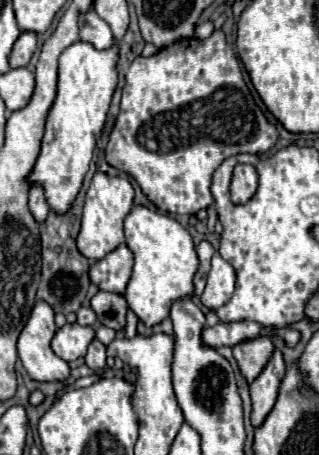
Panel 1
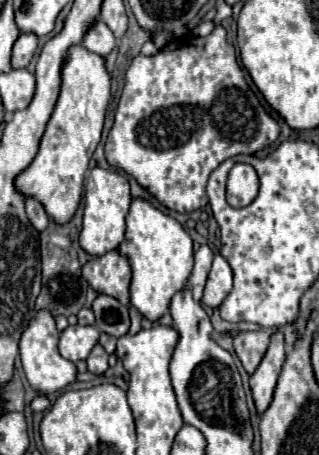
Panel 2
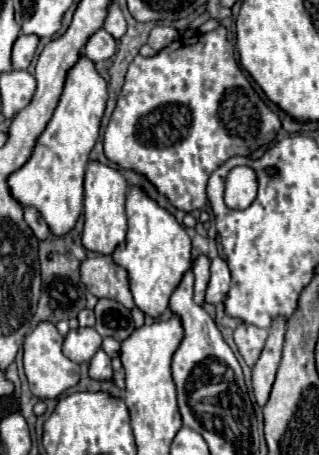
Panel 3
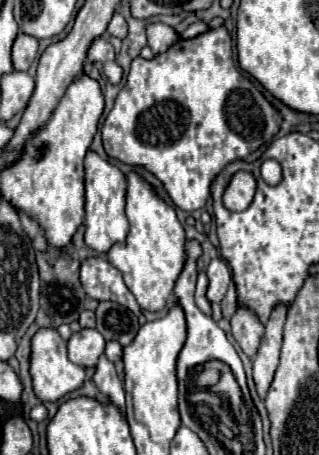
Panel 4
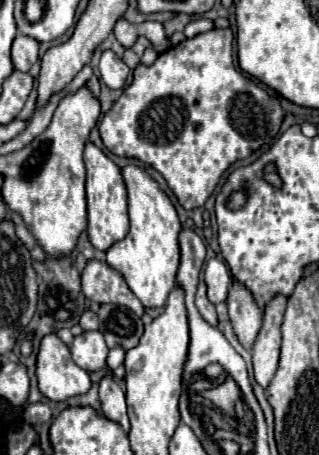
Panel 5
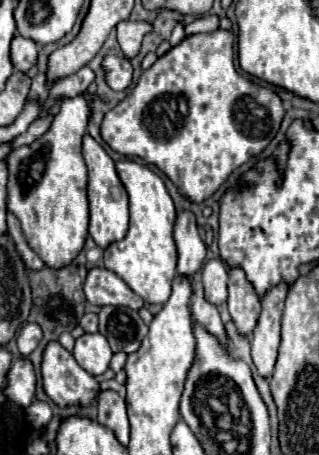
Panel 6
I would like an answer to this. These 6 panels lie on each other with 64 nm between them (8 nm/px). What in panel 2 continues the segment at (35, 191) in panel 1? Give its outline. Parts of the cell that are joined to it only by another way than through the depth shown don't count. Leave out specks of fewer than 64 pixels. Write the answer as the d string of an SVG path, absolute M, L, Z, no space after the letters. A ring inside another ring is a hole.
M26 200L26 216L38 232L46 230L46 226L50 222L44 208L42 208L42 204L36 204L36 200Z

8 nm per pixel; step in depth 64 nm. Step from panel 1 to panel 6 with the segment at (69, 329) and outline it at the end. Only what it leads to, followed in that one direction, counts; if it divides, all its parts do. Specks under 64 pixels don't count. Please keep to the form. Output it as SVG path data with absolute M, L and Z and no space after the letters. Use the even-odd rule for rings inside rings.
M82 334L76 340L74 346L74 358L76 362L92 376L104 374L110 368L110 360L112 360L112 350L108 346L108 340L100 334Z

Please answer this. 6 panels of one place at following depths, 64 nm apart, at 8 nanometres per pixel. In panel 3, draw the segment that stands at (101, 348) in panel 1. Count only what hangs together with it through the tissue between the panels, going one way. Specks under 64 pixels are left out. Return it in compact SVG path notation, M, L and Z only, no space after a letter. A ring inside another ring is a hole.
M100 350L90 362L90 378L100 382L110 382L112 376L114 376L114 370L110 364L110 356L104 350Z

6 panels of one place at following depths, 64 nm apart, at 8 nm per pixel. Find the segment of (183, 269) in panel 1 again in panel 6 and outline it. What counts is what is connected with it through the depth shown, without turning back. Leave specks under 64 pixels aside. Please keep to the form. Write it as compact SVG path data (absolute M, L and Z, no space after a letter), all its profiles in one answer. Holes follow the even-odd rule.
M118 160L116 172L130 198L130 228L128 234L104 248L104 266L118 274L144 302L164 304L170 296L170 284L176 276L176 246L172 240L172 224L176 210L166 190L164 180L144 164Z

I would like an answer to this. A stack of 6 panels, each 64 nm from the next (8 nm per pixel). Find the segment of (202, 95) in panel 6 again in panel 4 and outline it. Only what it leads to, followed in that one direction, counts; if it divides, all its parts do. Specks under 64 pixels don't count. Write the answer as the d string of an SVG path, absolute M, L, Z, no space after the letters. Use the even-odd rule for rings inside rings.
M224 26L208 30L190 40L178 40L166 52L152 60L136 58L130 66L126 86L120 90L114 108L104 120L102 142L110 158L124 164L144 166L156 174L168 190L174 204L186 212L204 208L214 178L234 160L246 158L250 150L272 142L282 124L280 112L264 94L242 74L232 60L232 38Z

